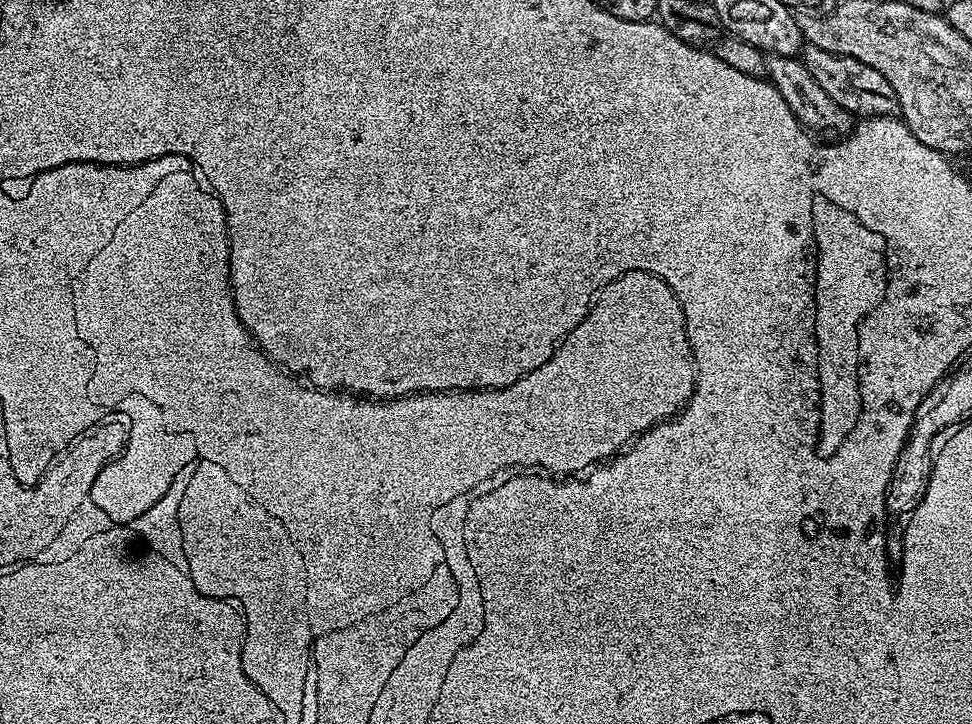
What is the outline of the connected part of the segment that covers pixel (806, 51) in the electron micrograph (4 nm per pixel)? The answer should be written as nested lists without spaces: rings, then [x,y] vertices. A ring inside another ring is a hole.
[[[805,43],[801,49],[800,59],[813,75],[818,86],[821,86],[822,90],[830,95],[831,100],[837,102],[843,109],[862,118],[893,116],[899,111],[893,87],[874,67],[848,55],[838,55],[837,52],[819,49],[818,46],[809,43]]]

